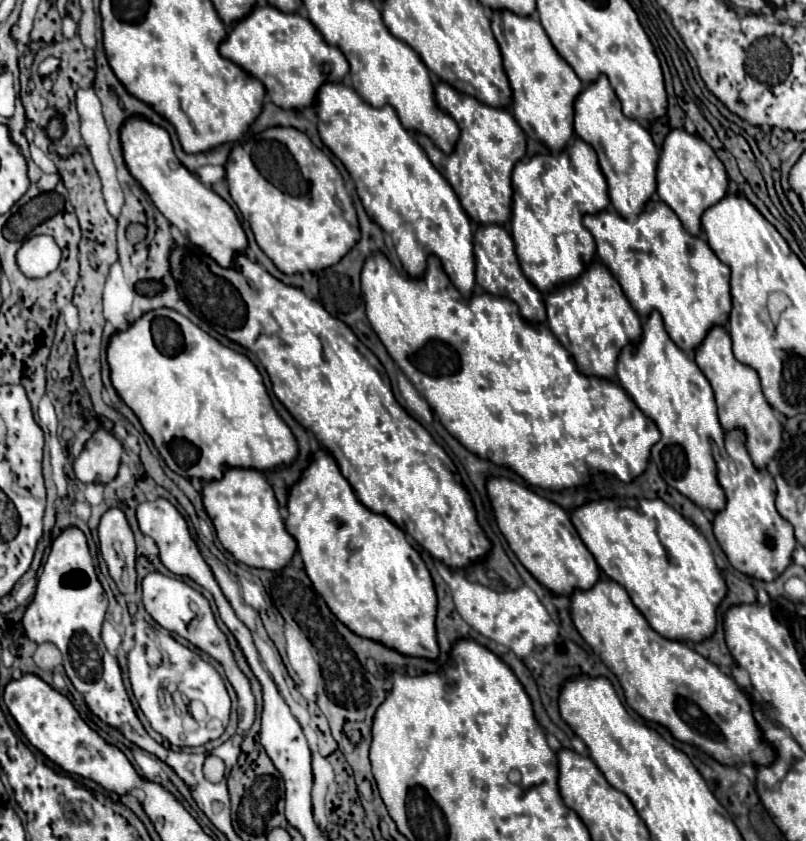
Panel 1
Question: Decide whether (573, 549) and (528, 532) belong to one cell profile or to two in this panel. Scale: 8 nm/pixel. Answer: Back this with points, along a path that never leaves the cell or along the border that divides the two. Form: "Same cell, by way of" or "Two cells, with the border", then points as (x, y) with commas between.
Same cell, by way of (552, 546)

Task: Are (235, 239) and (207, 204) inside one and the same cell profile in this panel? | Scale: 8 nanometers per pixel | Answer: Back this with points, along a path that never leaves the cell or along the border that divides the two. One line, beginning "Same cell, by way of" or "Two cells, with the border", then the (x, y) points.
Same cell, by way of (215, 222)

